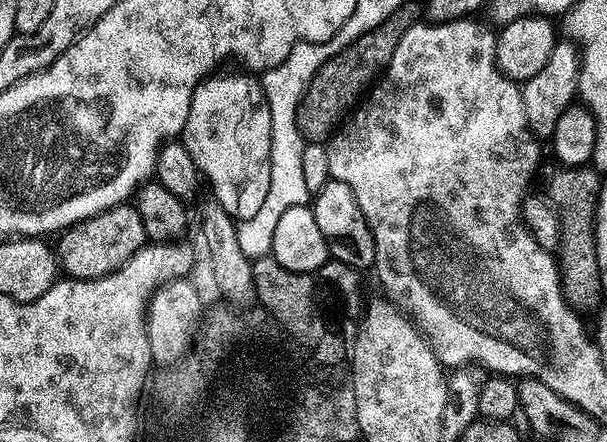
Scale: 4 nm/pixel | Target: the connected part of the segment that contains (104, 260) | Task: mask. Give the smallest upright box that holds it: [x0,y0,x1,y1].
[55,203,147,281]

